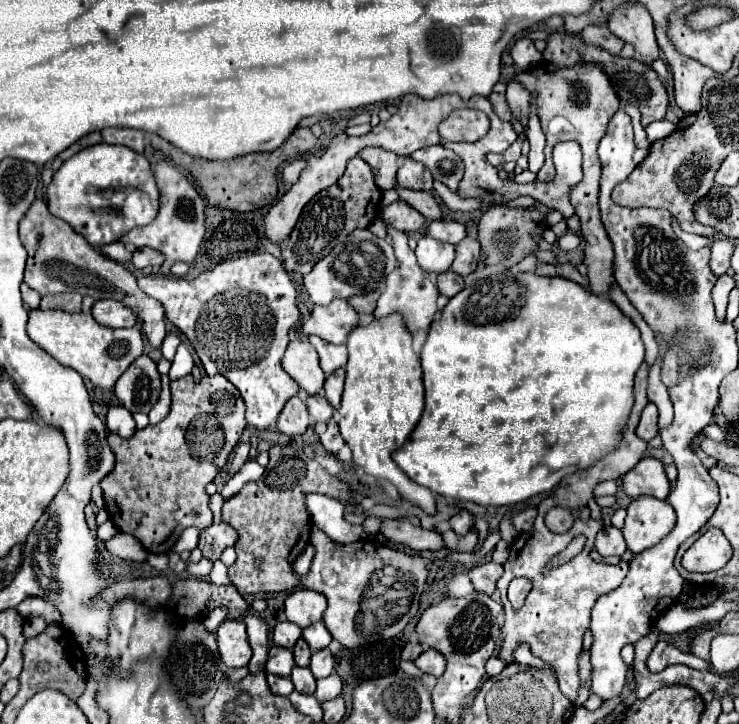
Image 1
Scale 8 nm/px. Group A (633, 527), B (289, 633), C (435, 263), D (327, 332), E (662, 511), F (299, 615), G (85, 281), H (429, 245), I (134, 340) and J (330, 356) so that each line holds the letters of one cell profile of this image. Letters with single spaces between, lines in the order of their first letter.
A E
B
C H
D
F
G
I
J

